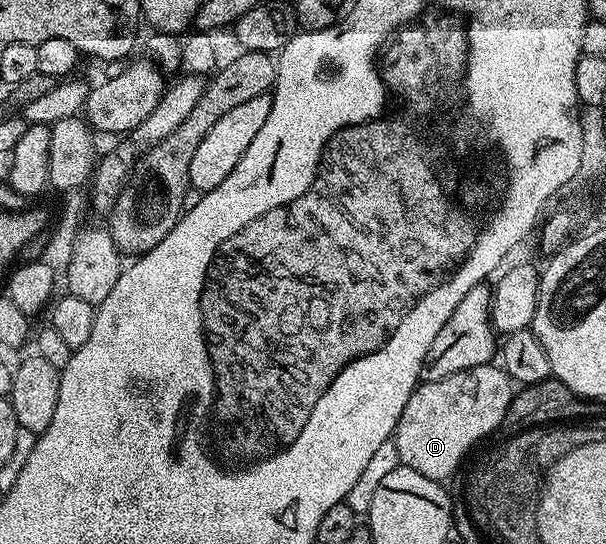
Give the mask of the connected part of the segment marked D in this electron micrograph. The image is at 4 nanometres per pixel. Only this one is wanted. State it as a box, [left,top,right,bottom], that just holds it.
[392,364,516,480]

